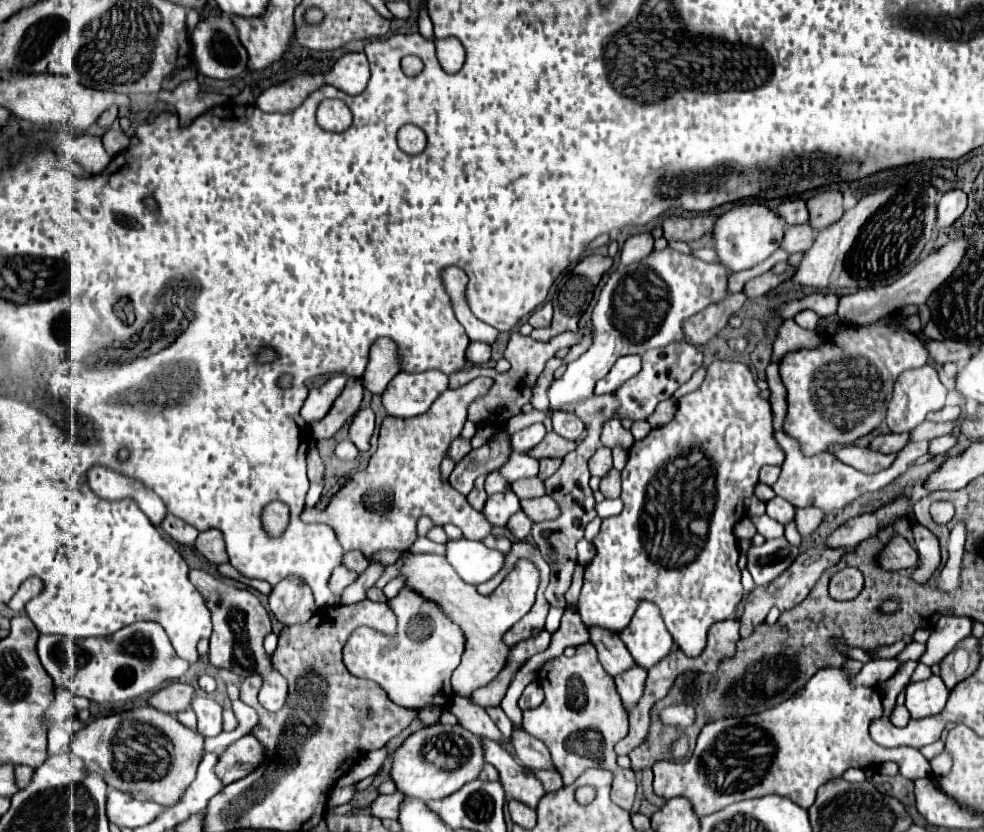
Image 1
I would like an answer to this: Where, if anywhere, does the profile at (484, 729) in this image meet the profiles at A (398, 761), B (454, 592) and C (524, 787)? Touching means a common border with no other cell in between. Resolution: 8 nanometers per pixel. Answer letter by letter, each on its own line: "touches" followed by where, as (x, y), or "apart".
A: touches (469, 730)
B: touches (461, 695)
C: touches (490, 739)

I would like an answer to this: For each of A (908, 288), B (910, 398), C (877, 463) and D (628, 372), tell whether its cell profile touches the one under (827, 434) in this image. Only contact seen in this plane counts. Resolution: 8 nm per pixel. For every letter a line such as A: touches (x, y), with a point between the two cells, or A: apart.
A: touches (881, 318)
B: touches (895, 380)
C: touches (844, 445)
D: apart

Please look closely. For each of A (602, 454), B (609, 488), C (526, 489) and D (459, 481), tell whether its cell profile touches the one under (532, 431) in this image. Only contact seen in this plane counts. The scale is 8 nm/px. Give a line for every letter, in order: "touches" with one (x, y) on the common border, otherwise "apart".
A: apart
B: apart
C: apart
D: touches (510, 443)

